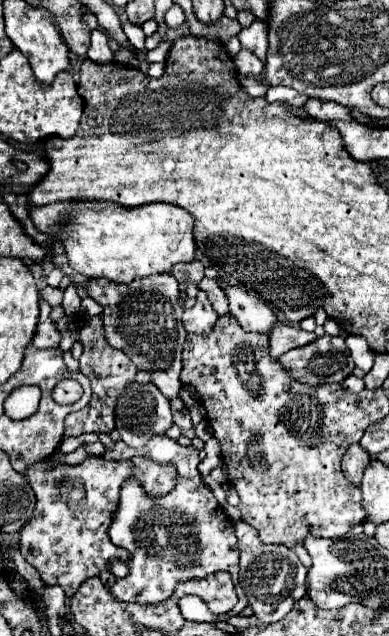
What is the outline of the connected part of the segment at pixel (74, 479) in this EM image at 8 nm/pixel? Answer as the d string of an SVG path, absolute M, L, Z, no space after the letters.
M91 456L79 466L57 466L57 468L51 468L51 458L45 458L43 462L29 466L25 476L37 496L37 506L33 518L21 528L21 542L19 542L21 554L31 566L37 568L47 586L57 584L65 590L67 596L73 596L87 578L93 578L99 572L109 570L111 558L119 558L121 562L125 562L127 558L123 548L115 548L107 536L107 528L111 526L111 512L115 512L115 504L119 504L119 488L123 480L127 476L139 478L143 488L147 488L151 496L163 496L171 492L171 488L175 488L177 482L177 470L173 464L159 464L153 462L151 458L141 458L141 456L125 462L109 462L103 460L101 456Z

